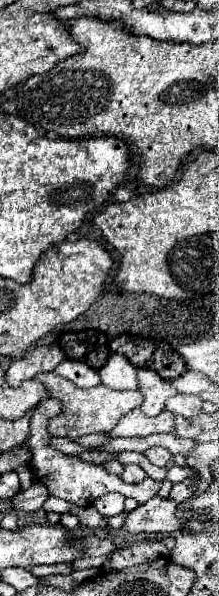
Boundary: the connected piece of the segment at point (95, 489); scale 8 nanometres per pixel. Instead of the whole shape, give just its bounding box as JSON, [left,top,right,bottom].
[27,398,161,506]

